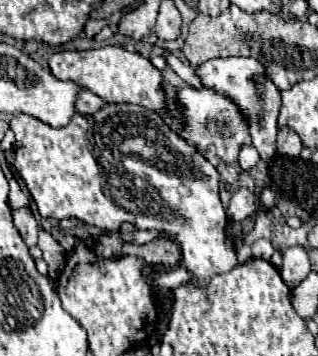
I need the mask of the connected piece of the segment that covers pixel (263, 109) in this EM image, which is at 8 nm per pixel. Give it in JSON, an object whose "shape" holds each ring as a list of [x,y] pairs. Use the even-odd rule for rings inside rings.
{"shape":[[[213,58],[199,66],[195,66],[195,74],[201,80],[203,86],[211,86],[215,90],[221,90],[223,94],[229,94],[241,110],[245,110],[249,118],[249,132],[253,138],[253,146],[257,148],[261,160],[269,162],[275,156],[275,138],[277,138],[277,86],[273,86],[271,80],[263,78],[263,84],[257,86],[251,76],[263,74],[263,66],[255,58]]]}

